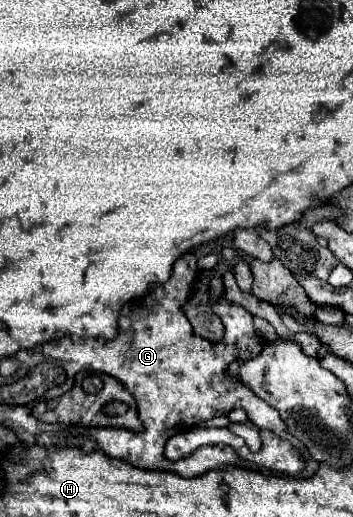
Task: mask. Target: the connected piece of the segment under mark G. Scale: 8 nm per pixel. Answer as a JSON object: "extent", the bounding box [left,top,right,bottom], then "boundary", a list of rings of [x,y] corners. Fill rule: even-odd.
{"extent":[17,254,319,478],"boundary":[[[185,254],[181,256],[179,262],[175,262],[173,266],[173,274],[171,278],[157,286],[151,294],[147,294],[145,298],[141,300],[151,300],[151,308],[145,304],[137,310],[127,310],[131,312],[131,316],[123,318],[125,324],[119,326],[119,334],[117,338],[113,340],[105,340],[105,338],[77,338],[77,336],[67,336],[67,338],[59,338],[59,340],[53,340],[53,342],[47,342],[27,354],[19,352],[17,358],[33,358],[35,354],[41,356],[41,360],[59,360],[63,370],[67,372],[67,388],[71,388],[73,384],[73,376],[77,372],[105,372],[113,378],[117,378],[127,390],[131,390],[131,396],[135,398],[137,406],[139,406],[139,420],[143,422],[143,432],[141,434],[135,434],[131,430],[125,430],[125,434],[119,434],[119,436],[109,436],[109,428],[101,430],[101,432],[93,432],[95,434],[95,440],[99,442],[101,450],[111,456],[111,458],[121,458],[133,466],[141,466],[145,470],[171,470],[171,472],[177,472],[181,476],[201,476],[205,470],[213,470],[215,466],[223,466],[223,464],[231,464],[229,458],[225,458],[225,454],[208,454],[208,446],[203,446],[193,452],[193,456],[189,458],[183,458],[179,462],[171,462],[165,458],[163,454],[163,448],[165,448],[165,442],[173,436],[173,434],[179,434],[179,432],[185,432],[189,428],[193,428],[195,424],[203,422],[203,420],[209,420],[213,416],[227,415],[233,409],[243,408],[247,417],[255,426],[260,430],[269,429],[273,430],[279,438],[283,440],[289,440],[293,446],[298,447],[301,454],[307,460],[305,464],[305,470],[299,474],[301,478],[311,478],[319,468],[319,462],[313,460],[311,456],[306,452],[301,442],[287,430],[285,422],[281,420],[279,412],[269,406],[265,400],[261,400],[259,396],[253,394],[251,388],[247,388],[245,384],[241,384],[237,378],[229,376],[227,374],[227,366],[233,362],[233,360],[249,360],[253,356],[257,356],[259,352],[263,350],[265,341],[263,338],[259,338],[255,334],[255,328],[253,328],[253,316],[249,312],[245,312],[243,308],[239,308],[237,304],[229,304],[227,300],[221,300],[219,304],[215,304],[213,311],[217,314],[224,325],[225,332],[223,340],[221,342],[209,342],[205,338],[199,338],[193,334],[193,328],[183,312],[183,306],[187,304],[187,300],[191,298],[191,292],[193,292],[193,282],[195,282],[195,274],[197,274],[197,258],[195,254]]]}

